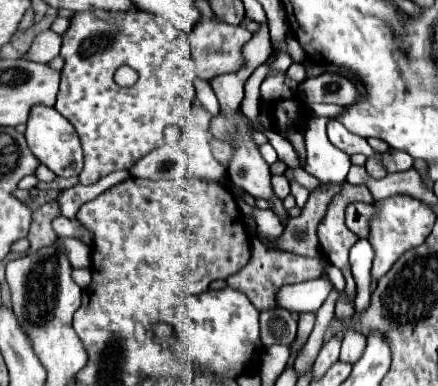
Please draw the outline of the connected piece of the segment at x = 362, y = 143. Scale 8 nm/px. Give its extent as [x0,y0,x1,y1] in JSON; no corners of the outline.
[327,120,379,156]

